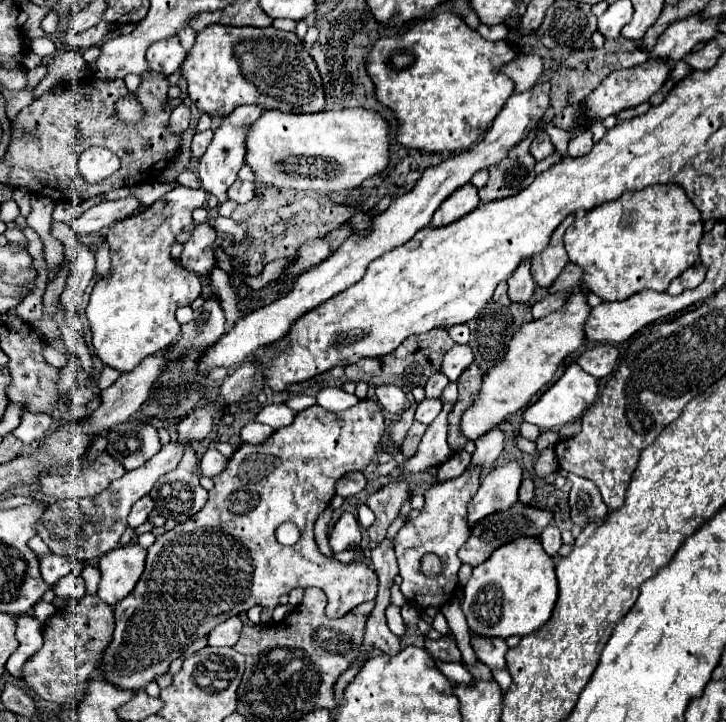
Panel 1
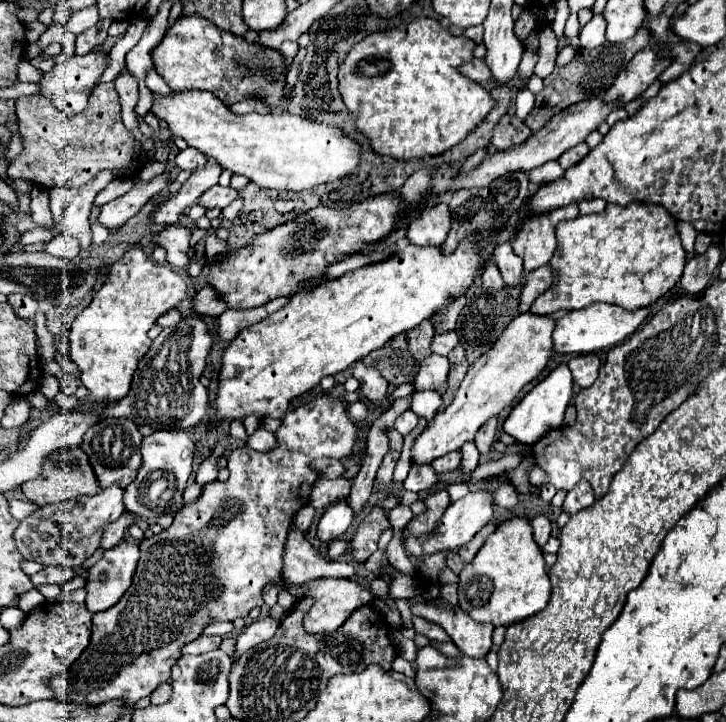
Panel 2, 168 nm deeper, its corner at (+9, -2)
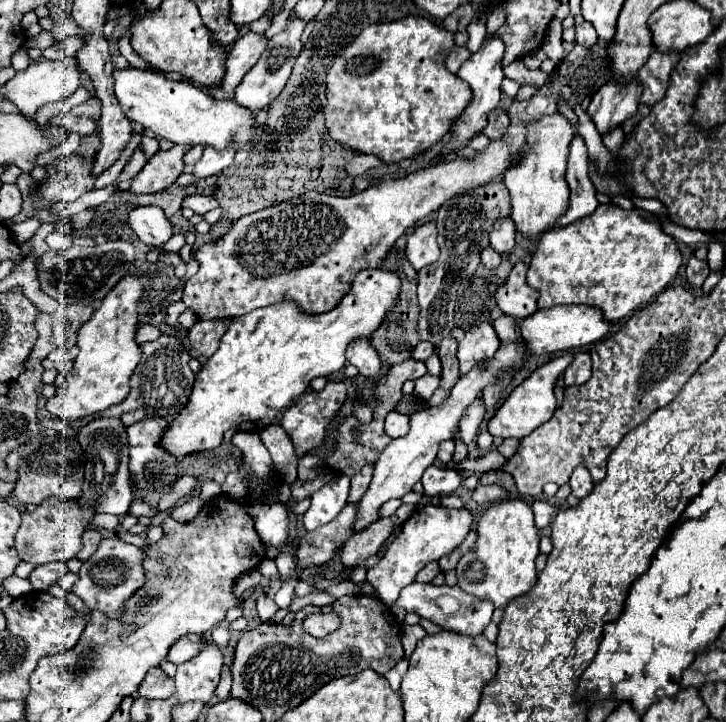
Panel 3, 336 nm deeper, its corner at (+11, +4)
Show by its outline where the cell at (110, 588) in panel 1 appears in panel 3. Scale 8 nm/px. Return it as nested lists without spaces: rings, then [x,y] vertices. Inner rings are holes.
[[[104,538],[96,554],[86,560],[78,572],[78,582],[72,586],[72,592],[84,600],[90,610],[100,610],[108,618],[120,618],[124,612],[124,602],[144,586],[144,550],[132,544],[126,544],[118,538]]]

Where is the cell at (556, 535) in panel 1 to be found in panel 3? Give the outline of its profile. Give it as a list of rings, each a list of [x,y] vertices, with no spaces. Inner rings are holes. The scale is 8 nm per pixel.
[[[536,500],[532,504],[532,510],[534,510],[534,516],[536,516],[536,526],[542,530],[544,526],[550,524],[552,516],[554,516],[554,508],[546,502],[546,500]]]

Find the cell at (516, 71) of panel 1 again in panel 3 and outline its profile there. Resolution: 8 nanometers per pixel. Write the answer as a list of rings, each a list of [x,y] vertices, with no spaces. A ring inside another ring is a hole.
[[[452,46],[450,52],[446,54],[446,70],[456,74],[456,70],[462,66],[464,60],[470,58],[470,52],[466,48],[458,48],[458,46]]]

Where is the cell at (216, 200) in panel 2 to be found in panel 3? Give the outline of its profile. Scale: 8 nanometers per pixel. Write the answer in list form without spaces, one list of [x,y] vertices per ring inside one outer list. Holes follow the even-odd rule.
[[[192,194],[184,200],[184,206],[192,208],[194,214],[204,216],[208,210],[214,210],[218,206],[218,202],[212,196],[202,196],[202,194]]]

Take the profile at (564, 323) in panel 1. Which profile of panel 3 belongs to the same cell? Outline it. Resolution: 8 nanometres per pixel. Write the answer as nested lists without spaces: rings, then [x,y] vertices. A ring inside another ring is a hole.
[[[520,340],[516,346],[500,346],[496,352],[496,358],[486,362],[486,368],[474,368],[470,370],[466,376],[462,376],[456,386],[452,388],[452,394],[446,402],[442,402],[436,408],[426,408],[422,412],[416,412],[410,416],[410,432],[398,440],[392,440],[378,456],[378,460],[374,462],[374,474],[370,480],[370,486],[366,490],[366,494],[360,498],[358,502],[358,510],[356,510],[356,520],[352,524],[352,532],[360,532],[364,528],[368,528],[372,522],[376,522],[378,510],[384,502],[388,502],[390,498],[402,498],[406,492],[412,490],[412,486],[422,478],[424,470],[436,460],[438,454],[438,444],[442,440],[450,440],[454,436],[454,430],[466,410],[466,406],[470,402],[476,400],[476,394],[482,394],[482,390],[492,384],[496,380],[498,370],[510,370],[514,368],[520,370],[520,366],[526,360],[526,346]]]

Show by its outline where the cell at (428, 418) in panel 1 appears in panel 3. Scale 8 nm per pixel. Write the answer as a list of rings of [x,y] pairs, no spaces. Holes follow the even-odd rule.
[[[390,412],[386,416],[386,424],[384,424],[384,432],[390,438],[400,438],[408,434],[408,416],[398,414],[398,412]]]

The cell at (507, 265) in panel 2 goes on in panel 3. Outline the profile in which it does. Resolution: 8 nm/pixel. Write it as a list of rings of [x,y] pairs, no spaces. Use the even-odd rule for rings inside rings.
[[[498,218],[490,230],[490,246],[498,250],[502,256],[506,256],[514,248],[514,236],[516,226],[512,218]]]

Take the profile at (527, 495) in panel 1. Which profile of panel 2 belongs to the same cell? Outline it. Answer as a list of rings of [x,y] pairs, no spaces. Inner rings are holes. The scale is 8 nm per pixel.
[[[502,482],[496,490],[494,490],[494,500],[496,500],[496,506],[502,506],[502,508],[514,508],[518,504],[518,492],[512,484],[508,482]]]

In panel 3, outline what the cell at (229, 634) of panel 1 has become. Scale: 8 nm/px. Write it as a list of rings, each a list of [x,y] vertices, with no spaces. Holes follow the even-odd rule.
[[[192,634],[188,638],[180,638],[170,646],[166,662],[172,662],[172,664],[188,662],[190,658],[194,658],[200,652],[200,646],[204,646],[204,642],[200,642],[200,636],[196,636],[196,634]]]

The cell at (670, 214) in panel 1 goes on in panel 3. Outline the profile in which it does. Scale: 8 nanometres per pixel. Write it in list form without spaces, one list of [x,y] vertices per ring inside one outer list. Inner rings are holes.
[[[602,204],[594,214],[538,238],[526,282],[540,292],[538,308],[584,304],[598,308],[604,320],[614,322],[660,294],[676,278],[680,264],[682,256],[674,238],[662,232],[652,214]]]

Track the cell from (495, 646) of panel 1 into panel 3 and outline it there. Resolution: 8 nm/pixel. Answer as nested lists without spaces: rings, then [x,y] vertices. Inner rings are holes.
[[[412,582],[402,590],[398,602],[392,606],[392,612],[396,612],[400,606],[406,608],[408,612],[416,612],[420,618],[426,618],[444,630],[452,630],[466,636],[482,634],[494,612],[492,602],[476,598],[464,592],[460,586],[448,586],[448,584],[434,586],[434,584],[420,584],[420,582]]]

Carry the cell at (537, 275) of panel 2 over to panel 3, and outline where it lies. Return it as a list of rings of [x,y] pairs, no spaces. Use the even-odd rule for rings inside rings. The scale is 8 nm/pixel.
[[[518,262],[512,268],[512,272],[508,274],[506,282],[494,294],[498,308],[504,314],[510,314],[514,318],[526,318],[538,310],[538,306],[536,306],[538,292],[528,288],[526,270],[528,270],[526,264]]]

